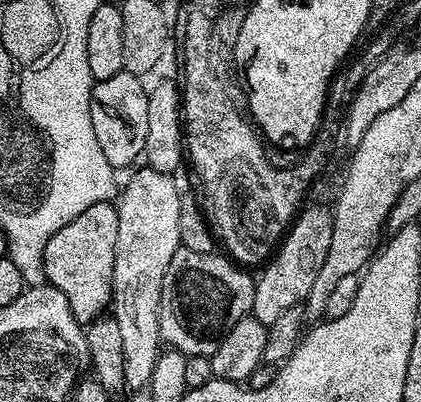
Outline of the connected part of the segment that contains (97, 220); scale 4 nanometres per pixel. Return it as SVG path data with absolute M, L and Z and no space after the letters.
M112 202L96 203L91 209L83 209L75 221L67 221L51 241L47 241L47 249L43 249L41 267L45 270L48 286L59 289L63 297L67 297L67 305L71 313L83 325L88 325L101 318L103 312L110 306L113 297L113 270L115 269L115 233L119 233L119 217L116 206Z

